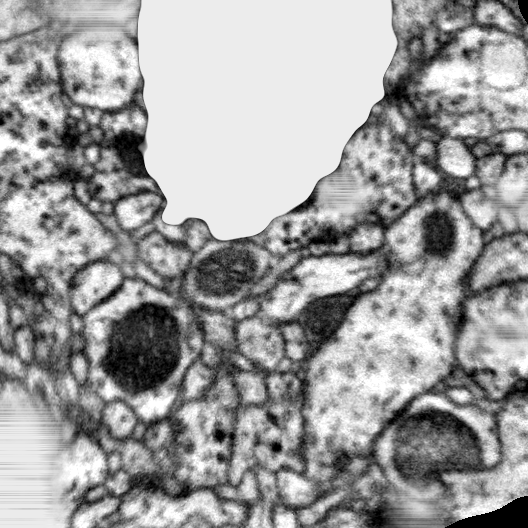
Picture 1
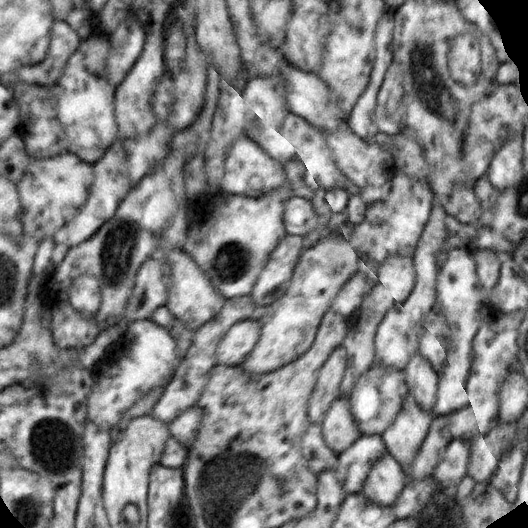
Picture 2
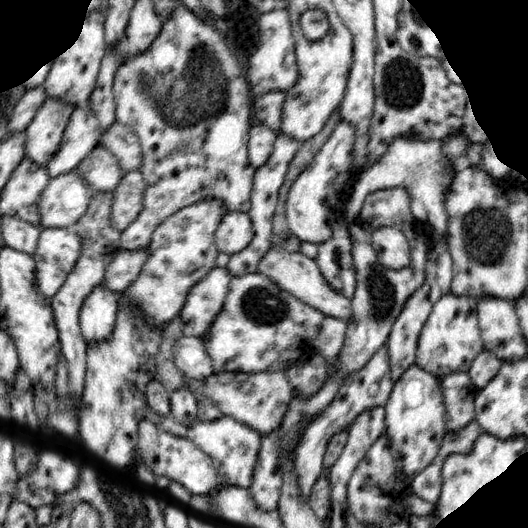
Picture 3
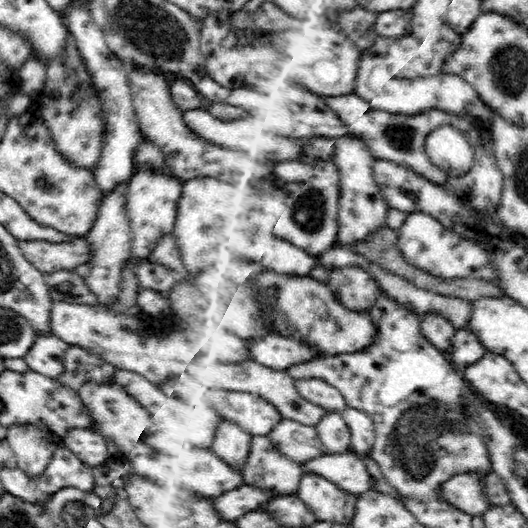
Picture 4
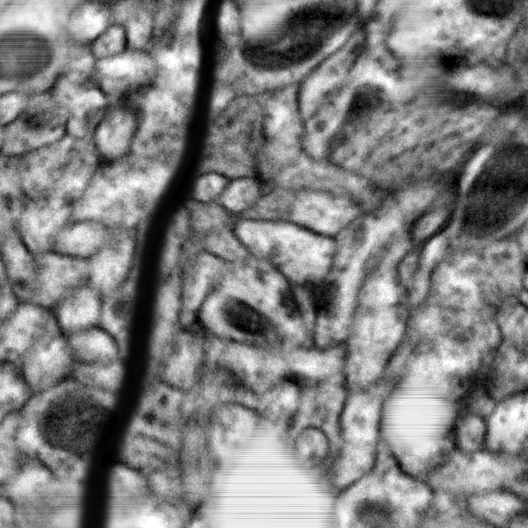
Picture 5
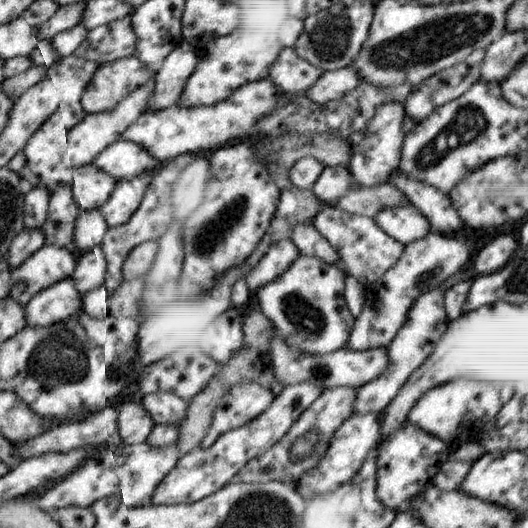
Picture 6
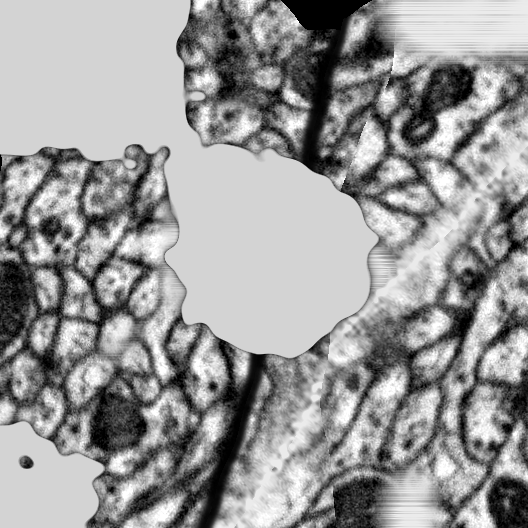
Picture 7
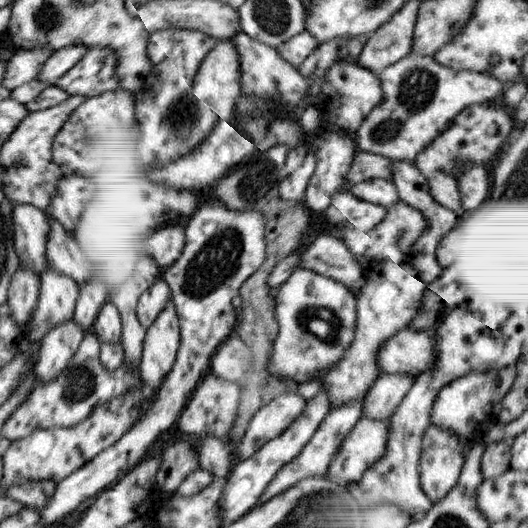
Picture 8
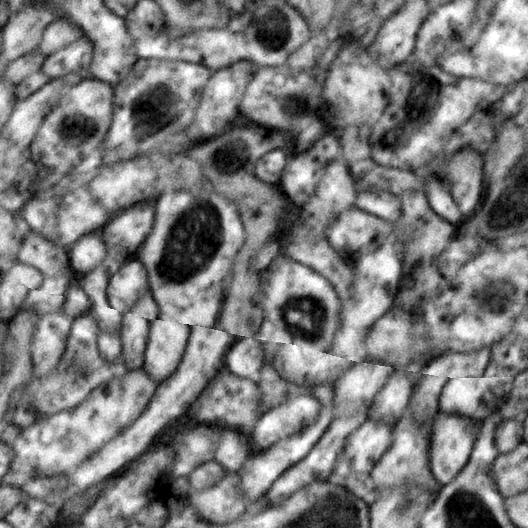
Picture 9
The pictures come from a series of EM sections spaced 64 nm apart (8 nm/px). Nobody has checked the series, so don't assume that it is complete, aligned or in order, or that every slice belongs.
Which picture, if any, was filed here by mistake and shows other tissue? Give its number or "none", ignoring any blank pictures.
1

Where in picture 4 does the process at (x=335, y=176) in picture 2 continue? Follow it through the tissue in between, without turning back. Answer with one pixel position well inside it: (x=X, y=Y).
(x=154, y=198)

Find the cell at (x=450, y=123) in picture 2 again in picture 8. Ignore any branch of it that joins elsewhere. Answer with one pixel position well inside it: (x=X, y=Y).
(x=343, y=12)

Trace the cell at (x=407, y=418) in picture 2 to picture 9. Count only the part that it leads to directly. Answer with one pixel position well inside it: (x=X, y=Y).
(x=81, y=216)

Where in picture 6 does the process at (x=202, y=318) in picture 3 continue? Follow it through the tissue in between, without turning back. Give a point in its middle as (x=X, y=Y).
(x=280, y=256)

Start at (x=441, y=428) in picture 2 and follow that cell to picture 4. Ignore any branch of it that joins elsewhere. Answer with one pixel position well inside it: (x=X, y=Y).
(x=289, y=511)

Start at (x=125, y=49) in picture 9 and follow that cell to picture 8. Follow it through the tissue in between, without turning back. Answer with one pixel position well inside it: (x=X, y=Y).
(x=43, y=17)

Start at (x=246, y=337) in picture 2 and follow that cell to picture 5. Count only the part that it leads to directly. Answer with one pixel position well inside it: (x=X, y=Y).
(x=183, y=362)

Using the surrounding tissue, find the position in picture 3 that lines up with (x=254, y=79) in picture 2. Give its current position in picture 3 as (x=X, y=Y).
(x=272, y=510)

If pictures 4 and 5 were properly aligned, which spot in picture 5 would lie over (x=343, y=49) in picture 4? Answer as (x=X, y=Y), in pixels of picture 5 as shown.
(x=448, y=379)

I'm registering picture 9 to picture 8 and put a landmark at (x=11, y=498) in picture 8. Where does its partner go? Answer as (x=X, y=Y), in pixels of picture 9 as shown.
(x=17, y=485)

